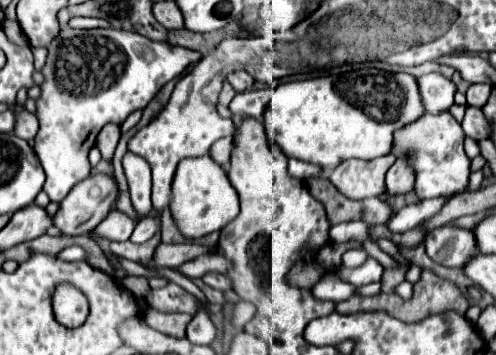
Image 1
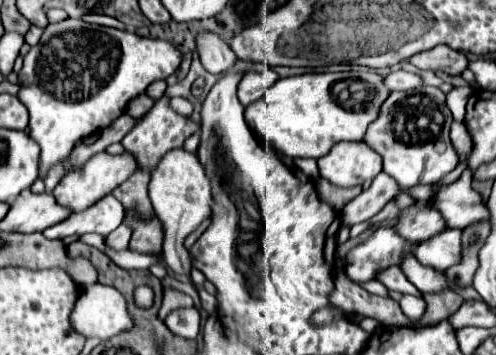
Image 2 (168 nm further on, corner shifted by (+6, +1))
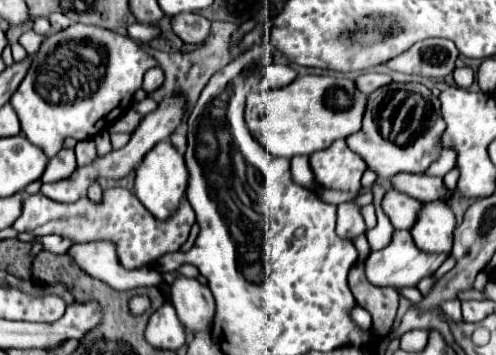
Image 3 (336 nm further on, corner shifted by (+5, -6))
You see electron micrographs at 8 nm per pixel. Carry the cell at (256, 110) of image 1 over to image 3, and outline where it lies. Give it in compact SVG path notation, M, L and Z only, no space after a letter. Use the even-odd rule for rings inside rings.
M269 65L265 71L265 77L261 79L259 91L267 91L267 89L279 89L285 87L287 83L291 83L297 77L297 73L287 67L287 65Z

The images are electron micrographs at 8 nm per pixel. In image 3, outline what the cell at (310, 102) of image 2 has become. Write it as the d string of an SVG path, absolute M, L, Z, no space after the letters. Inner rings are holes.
M297 77L283 89L271 89L265 93L249 93L245 107L245 123L251 135L273 155L293 159L295 155L313 155L327 149L337 139L347 139L355 131L361 131L363 115L367 107L367 95L357 89L355 81L347 77Z

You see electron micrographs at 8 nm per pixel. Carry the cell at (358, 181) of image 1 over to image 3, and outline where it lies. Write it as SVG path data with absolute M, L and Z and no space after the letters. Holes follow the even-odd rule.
M335 141L327 151L317 151L309 157L309 163L323 187L341 191L359 191L361 177L367 171L367 163L345 141Z

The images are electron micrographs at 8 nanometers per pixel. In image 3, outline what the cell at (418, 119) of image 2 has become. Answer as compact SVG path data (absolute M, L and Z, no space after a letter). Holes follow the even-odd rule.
M391 83L369 95L363 127L347 139L347 145L361 155L367 167L381 179L391 179L397 173L425 175L431 163L439 159L443 131L445 121L441 115L441 103L431 89L419 83Z

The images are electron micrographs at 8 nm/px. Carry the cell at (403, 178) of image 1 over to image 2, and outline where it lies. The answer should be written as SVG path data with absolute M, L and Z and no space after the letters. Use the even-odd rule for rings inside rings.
M380 172L374 182L364 188L354 200L350 200L350 204L346 204L346 208L342 208L340 216L342 222L348 226L354 226L358 222L366 222L370 220L374 214L378 214L396 194L400 192L398 182L392 180L392 176L386 176L384 172Z

